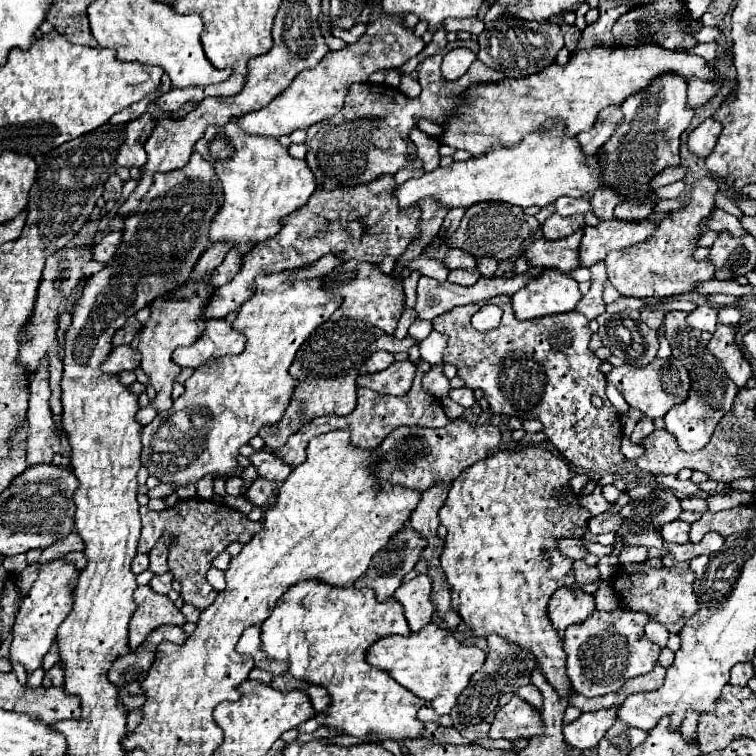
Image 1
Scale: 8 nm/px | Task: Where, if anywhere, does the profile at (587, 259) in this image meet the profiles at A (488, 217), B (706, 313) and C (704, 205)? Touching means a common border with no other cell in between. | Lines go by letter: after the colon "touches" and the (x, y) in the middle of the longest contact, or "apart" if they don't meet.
A: apart
B: apart
C: touches (628, 246)

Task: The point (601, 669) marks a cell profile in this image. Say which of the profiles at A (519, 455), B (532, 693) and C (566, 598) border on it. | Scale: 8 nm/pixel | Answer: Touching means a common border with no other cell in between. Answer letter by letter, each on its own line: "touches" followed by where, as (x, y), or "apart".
A: touches (566, 664)
B: apart
C: touches (575, 623)

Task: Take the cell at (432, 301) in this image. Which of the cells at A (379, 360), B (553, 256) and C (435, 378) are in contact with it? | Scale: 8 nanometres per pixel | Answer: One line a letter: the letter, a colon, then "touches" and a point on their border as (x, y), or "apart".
A: apart
B: touches (538, 266)
C: apart

